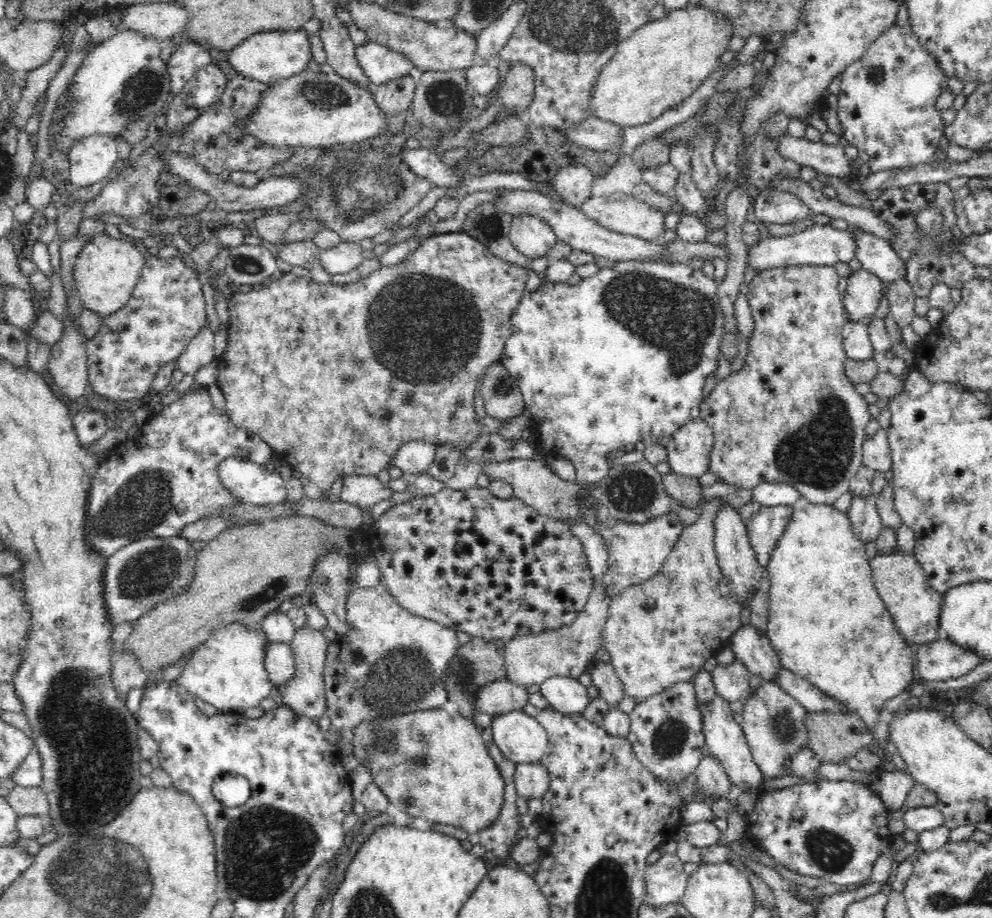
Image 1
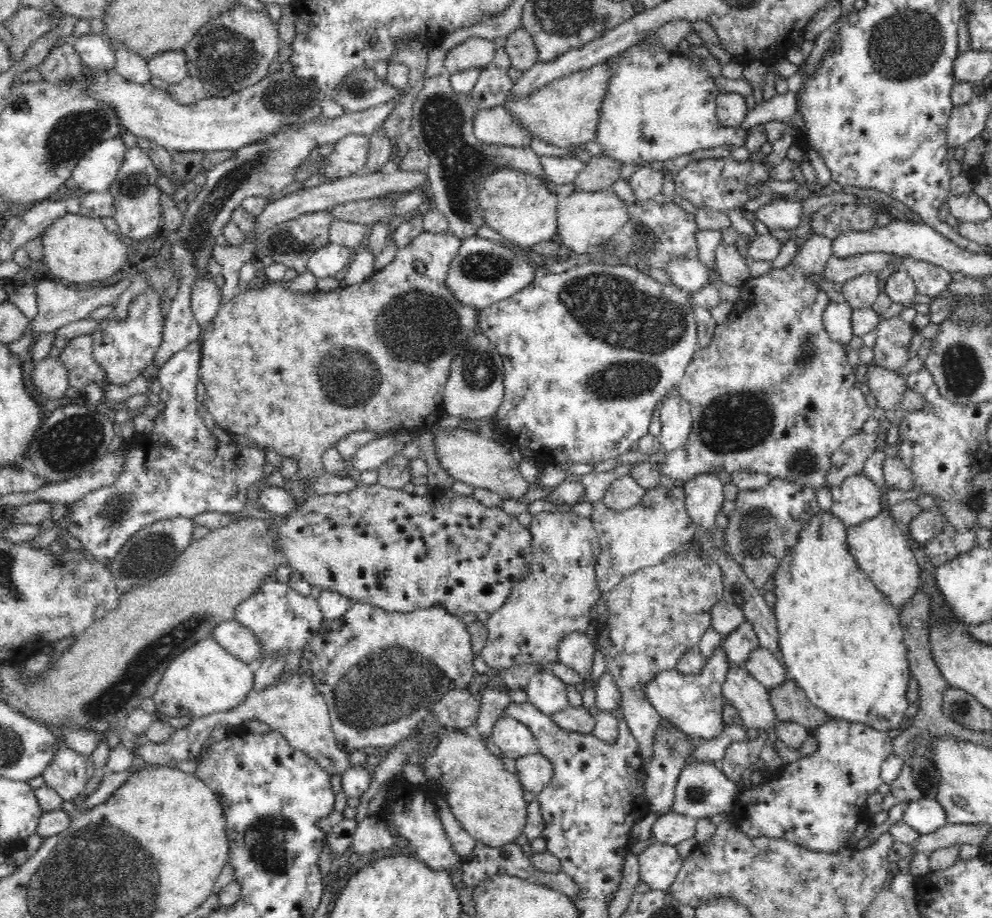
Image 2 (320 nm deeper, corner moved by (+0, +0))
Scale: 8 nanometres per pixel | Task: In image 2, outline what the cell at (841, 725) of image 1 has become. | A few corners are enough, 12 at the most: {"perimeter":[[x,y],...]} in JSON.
{"perimeter":[[791,677],[766,689],[777,721],[812,731],[829,720]]}

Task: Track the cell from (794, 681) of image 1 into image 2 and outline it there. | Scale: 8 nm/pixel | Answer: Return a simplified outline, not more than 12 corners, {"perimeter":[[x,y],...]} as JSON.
{"perimeter":[[761,647],[743,667],[767,688],[782,684],[785,666]]}

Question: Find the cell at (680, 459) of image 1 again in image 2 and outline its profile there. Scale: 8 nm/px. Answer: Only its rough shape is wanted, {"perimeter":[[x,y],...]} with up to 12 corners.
{"perimeter":[[678,395],[659,411],[661,446],[682,448],[692,428],[690,405]]}

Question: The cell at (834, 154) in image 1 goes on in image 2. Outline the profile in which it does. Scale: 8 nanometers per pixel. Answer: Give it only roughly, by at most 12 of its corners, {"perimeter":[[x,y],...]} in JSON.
{"perimeter":[[648,39],[610,56],[594,138],[623,166],[748,130],[714,75]]}

